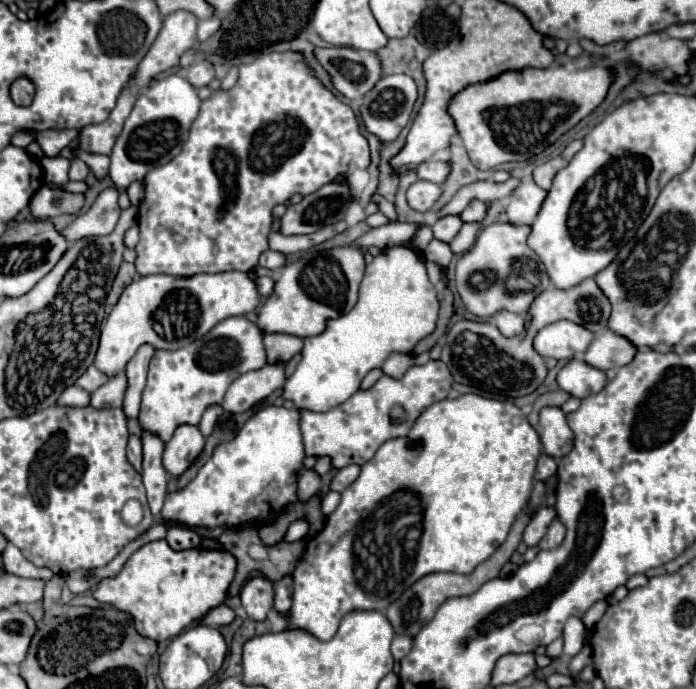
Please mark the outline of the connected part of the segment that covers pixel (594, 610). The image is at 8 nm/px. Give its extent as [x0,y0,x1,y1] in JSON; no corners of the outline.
[583,600,607,630]

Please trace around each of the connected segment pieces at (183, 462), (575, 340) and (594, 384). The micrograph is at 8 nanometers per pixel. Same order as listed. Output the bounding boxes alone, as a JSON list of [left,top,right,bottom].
[[163,426,205,476],[535,320,595,360],[557,358,607,398]]

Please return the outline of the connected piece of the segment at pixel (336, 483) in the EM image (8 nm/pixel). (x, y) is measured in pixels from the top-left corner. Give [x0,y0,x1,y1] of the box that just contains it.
[331,464,359,492]

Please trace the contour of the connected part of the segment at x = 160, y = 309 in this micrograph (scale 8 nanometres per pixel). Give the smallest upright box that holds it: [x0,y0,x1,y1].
[93,272,257,378]

